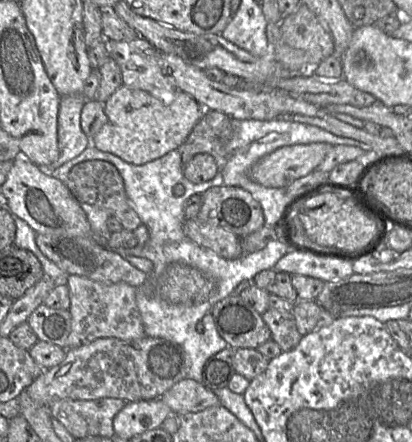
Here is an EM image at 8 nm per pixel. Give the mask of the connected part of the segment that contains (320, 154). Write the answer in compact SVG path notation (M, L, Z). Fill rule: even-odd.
M316 142L278 148L259 159L251 167L249 177L264 187L285 189L314 171L332 146Z

